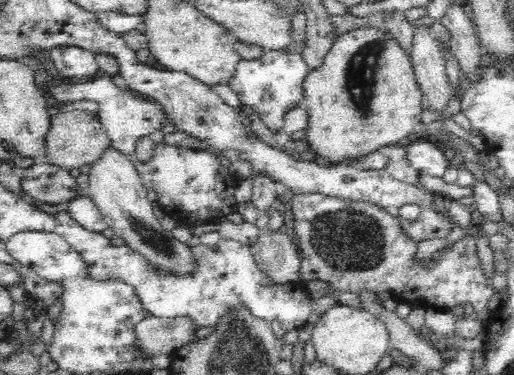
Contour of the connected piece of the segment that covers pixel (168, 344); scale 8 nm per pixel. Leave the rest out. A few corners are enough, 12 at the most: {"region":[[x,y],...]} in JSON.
{"region":[[149,315],[135,331],[151,355],[197,341],[190,316]]}

